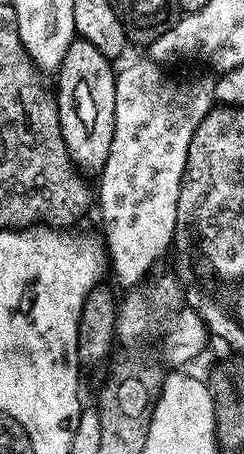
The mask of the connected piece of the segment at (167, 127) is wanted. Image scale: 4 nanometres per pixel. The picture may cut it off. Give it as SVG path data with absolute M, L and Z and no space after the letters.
M142 58L125 69L118 71L116 80L116 122L115 134L112 138L112 153L108 155L105 167L99 174L101 179L100 186L97 186L97 206L101 208L101 216L106 226L104 241L105 248L109 257L111 272L115 274L116 280L123 286L122 289L131 290L138 287L147 277L145 277L151 268L164 256L165 252L172 247L174 234L177 231L178 200L179 190L182 188L182 176L186 170L187 151L190 149L191 138L194 137L195 130L202 124L206 114L211 112L216 105L214 98L216 77L214 75L203 74L191 80L177 80L169 76L162 65L155 63L148 58Z

